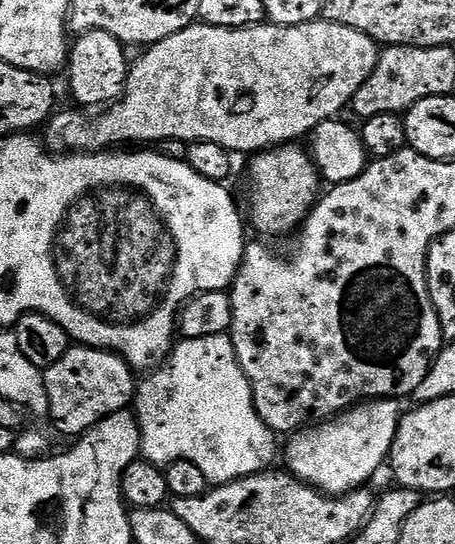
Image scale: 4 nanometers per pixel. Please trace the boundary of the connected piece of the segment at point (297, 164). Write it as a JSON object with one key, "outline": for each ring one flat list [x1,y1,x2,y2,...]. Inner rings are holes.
{"outline":[[281,145,253,154,248,167,252,182,252,223,264,235,288,235,299,228,318,202,322,180,315,162,300,145]]}

